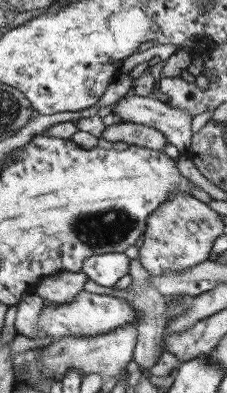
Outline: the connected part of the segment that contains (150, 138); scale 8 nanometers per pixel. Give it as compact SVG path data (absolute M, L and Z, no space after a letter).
M126 121L106 126L100 138L110 143L123 142L129 146L135 145L158 151L163 151L167 144L166 138L158 130Z

